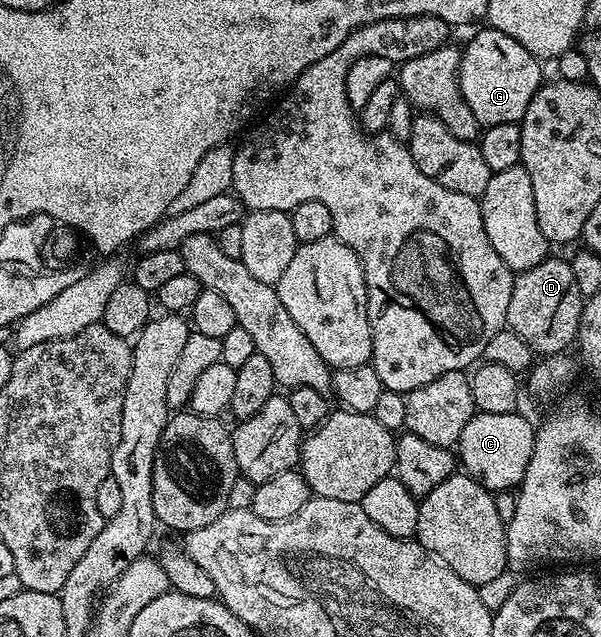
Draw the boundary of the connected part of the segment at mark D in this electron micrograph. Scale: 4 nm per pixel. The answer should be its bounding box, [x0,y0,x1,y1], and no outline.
[505,256,583,356]

